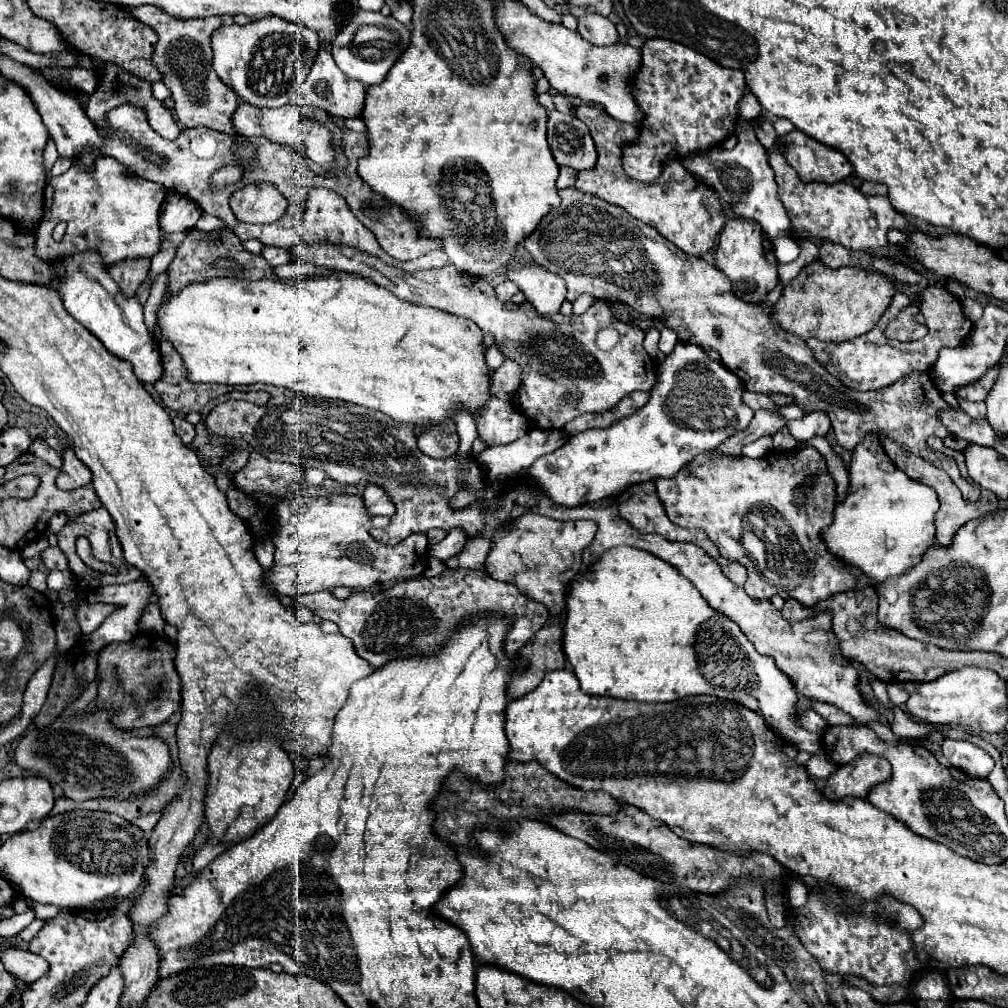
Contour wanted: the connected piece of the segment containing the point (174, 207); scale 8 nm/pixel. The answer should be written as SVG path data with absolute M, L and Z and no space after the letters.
M171 192L165 196L161 216L159 216L159 226L167 234L187 232L195 226L201 214L203 212L195 200L189 200L189 196Z

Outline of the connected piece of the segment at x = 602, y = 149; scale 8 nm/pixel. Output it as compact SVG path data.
M581 104L581 106L577 106L575 114L591 130L591 136L593 136L597 152L599 152L597 168L591 168L589 172L579 172L579 176L577 176L575 186L581 188L581 192L593 194L609 204L617 204L617 206L625 208L631 216L653 226L663 238L673 242L677 248L681 248L689 256L703 256L703 254L715 250L717 238L725 226L725 212L719 204L717 194L707 184L703 184L699 180L693 182L693 178L681 180L681 182L677 182L673 178L673 186L659 184L659 182L645 184L645 182L629 178L621 166L621 158L623 158L621 148L625 148L625 144L627 146L633 144L639 136L639 130L625 122L613 120L597 104Z

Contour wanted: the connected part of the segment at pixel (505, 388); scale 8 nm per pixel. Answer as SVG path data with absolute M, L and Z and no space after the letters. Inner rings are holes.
M505 360L501 368L493 374L493 394L499 400L515 400L515 392L521 384L521 366L515 360Z

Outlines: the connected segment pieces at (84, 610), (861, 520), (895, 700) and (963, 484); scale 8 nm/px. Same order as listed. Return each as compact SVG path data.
M81 602L75 608L75 616L77 622L81 626L83 634L91 634L93 630L97 630L97 626L101 626L101 622L115 610L115 606L111 604L91 604L91 602Z
M865 436L863 442L855 448L853 458L851 458L851 474L849 474L849 476L851 476L849 494L847 494L847 498L835 508L833 524L831 524L829 528L825 528L825 544L829 544L829 552L833 552L835 556L841 556L845 562L857 566L859 570L863 570L869 578L875 578L877 582L879 582L879 580L885 580L885 578L891 578L891 576L901 576L901 574L905 574L909 568L913 568L915 564L919 564L919 562L921 562L921 556L925 554L925 550L935 544L935 512L939 510L937 494L933 492L933 488L929 488L929 486L925 486L925 484L921 484L921 482L917 482L917 480L911 480L903 470L899 470L899 468L891 462L891 458L883 452L883 448L881 448L877 436Z
M897 684L897 686L887 686L887 692L889 692L889 700L891 700L891 704L895 704L895 706L905 704L907 698L909 698L909 694L903 690L901 684Z
M949 472L949 476L951 476L951 478L953 478L953 482L959 486L961 494L965 496L965 500L971 500L971 502L973 502L973 500L977 500L977 498L979 498L979 486L977 486L977 484L971 484L971 482L963 480L959 472Z

